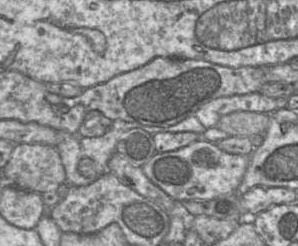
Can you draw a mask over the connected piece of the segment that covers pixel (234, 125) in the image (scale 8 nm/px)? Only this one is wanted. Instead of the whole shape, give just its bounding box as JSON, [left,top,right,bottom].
[216,111,270,137]

